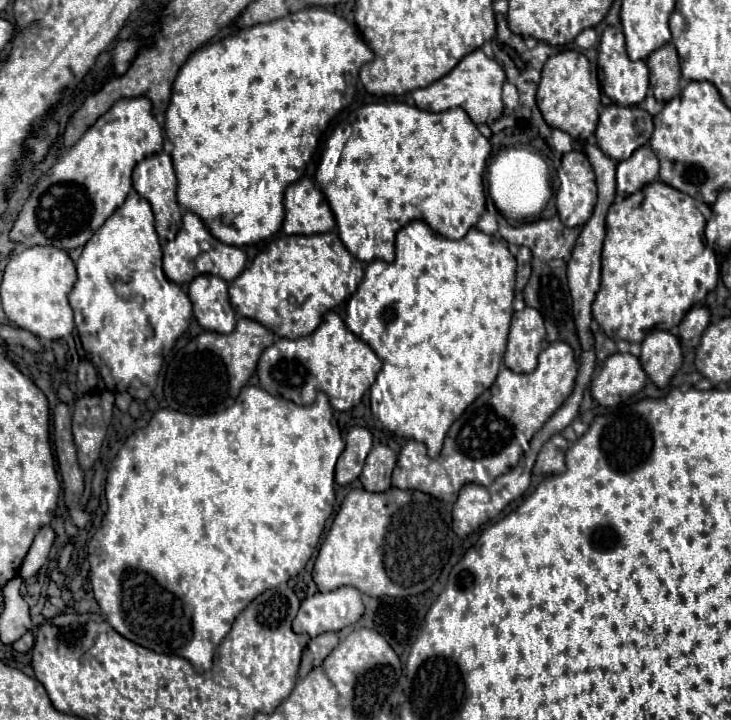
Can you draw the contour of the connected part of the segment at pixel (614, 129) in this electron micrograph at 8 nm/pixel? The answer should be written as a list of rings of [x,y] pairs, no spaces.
[[[609,105],[599,115],[595,139],[599,149],[615,159],[629,159],[635,149],[647,145],[653,133],[653,117],[639,107]]]

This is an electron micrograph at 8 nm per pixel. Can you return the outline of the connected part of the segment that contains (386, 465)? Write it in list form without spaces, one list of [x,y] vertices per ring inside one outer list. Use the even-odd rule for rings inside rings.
[[[375,445],[363,465],[363,473],[359,481],[371,493],[387,491],[391,487],[391,471],[397,463],[397,453],[391,451],[387,445]]]

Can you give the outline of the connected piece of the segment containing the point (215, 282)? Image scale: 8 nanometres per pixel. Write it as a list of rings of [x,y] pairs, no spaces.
[[[201,275],[189,283],[189,299],[197,323],[215,333],[231,333],[235,329],[235,311],[229,305],[227,283],[221,277]]]

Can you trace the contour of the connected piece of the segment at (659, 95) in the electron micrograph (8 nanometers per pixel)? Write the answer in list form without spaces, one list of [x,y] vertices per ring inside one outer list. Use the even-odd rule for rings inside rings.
[[[667,43],[661,49],[653,51],[647,59],[647,67],[655,99],[665,103],[677,97],[677,93],[681,91],[681,69],[675,45]]]

